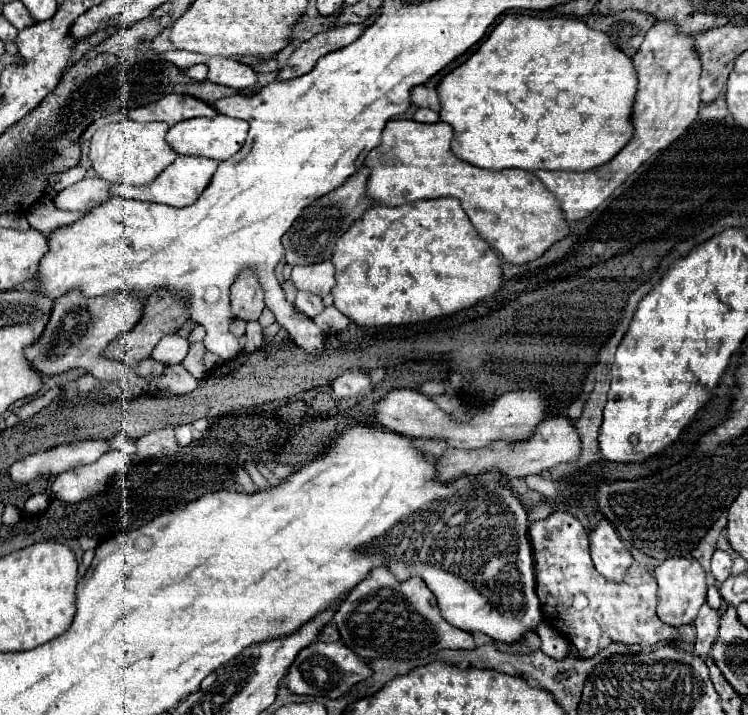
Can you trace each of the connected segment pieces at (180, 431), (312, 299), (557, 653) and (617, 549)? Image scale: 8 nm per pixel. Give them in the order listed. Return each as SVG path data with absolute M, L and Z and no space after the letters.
M192 424L178 426L178 428L176 428L176 440L178 440L182 446L192 444L192 442L194 442L194 436L192 436Z
M298 292L294 306L296 306L298 312L302 312L308 318L314 318L316 314L320 314L324 310L322 298L316 296L316 294L308 294L308 292Z
M538 622L536 626L536 634L542 640L540 650L552 658L564 658L568 656L568 638L562 636L558 630L554 630L552 626L548 626L546 622Z
M604 520L590 532L590 554L596 570L610 582L620 584L634 562L632 552L618 538L614 528Z

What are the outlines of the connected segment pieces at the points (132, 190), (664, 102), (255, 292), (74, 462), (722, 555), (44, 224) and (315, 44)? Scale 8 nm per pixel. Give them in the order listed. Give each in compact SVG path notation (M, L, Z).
M178 156L160 176L156 176L156 180L152 180L150 184L144 186L122 186L122 184L114 185L114 196L128 196L134 200L148 200L148 202L160 202L166 206L174 206L174 208L184 208L190 206L198 194L208 186L212 174L216 172L218 162L210 160L210 158L194 158L194 156Z
M674 22L654 24L646 32L638 52L632 56L632 62L638 76L638 92L630 116L634 134L628 144L610 162L586 172L534 172L546 190L556 196L568 222L586 218L590 210L596 210L596 206L600 206L616 190L616 186L634 174L640 164L682 136L700 112L700 62L696 58L696 50L692 48L692 36L678 34Z
M242 274L232 284L230 308L234 318L242 318L246 322L260 318L264 308L264 290L256 278L252 278L252 274Z
M86 440L68 446L58 446L48 452L26 456L10 466L10 478L16 484L28 484L38 478L52 478L76 466L86 466L96 462L104 452L108 452L106 440Z
M716 550L712 556L712 574L718 582L724 582L730 576L730 568L732 568L732 560L728 556L728 552L724 550Z
M42 198L26 215L27 220L34 229L47 234L54 228L75 222L85 216L90 210L86 211L63 211L57 209L52 200Z
M350 24L312 36L288 58L286 66L280 70L280 80L290 80L308 74L310 70L314 70L318 58L352 44L356 38L362 36L364 28L364 24Z

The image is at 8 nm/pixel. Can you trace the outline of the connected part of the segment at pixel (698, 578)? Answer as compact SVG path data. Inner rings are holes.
M666 558L654 568L654 578L658 582L658 618L670 626L694 622L708 590L706 574L700 562L694 558Z

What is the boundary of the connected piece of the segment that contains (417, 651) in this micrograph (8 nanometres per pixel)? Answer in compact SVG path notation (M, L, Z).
M376 570L372 578L366 578L362 586L352 590L338 606L334 624L340 632L340 642L348 648L352 646L352 652L362 660L426 658L444 648L474 648L474 638L468 632L450 626L440 616L436 598L422 578L398 584L388 570Z

